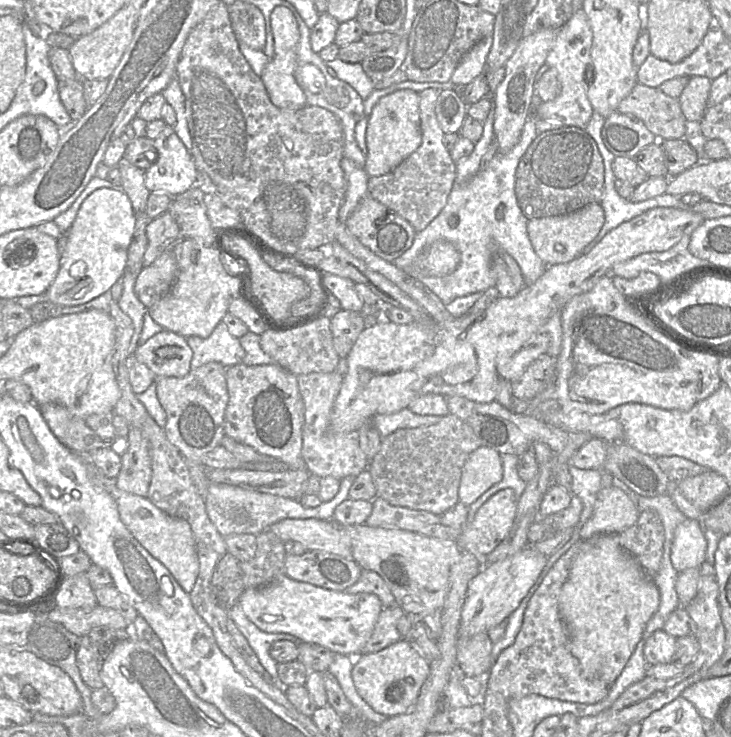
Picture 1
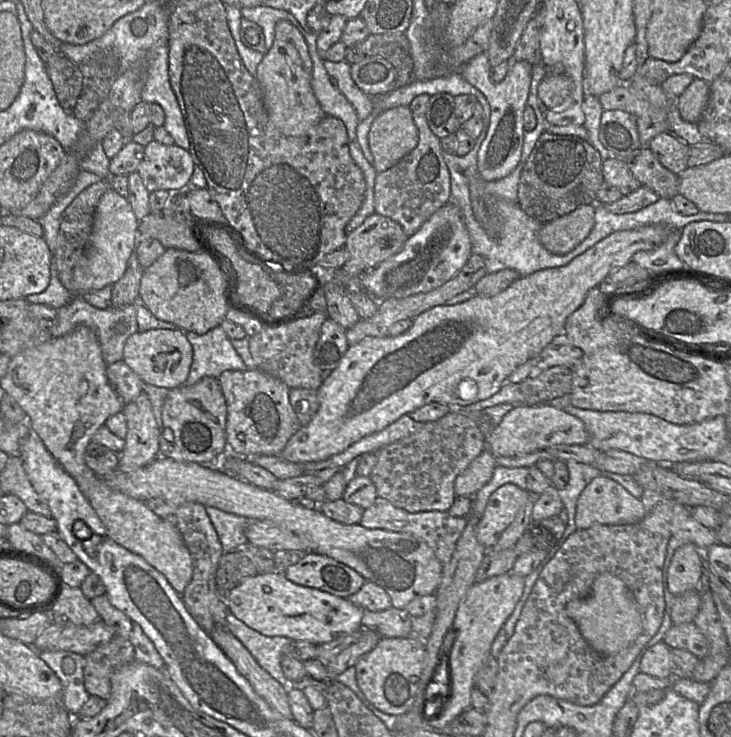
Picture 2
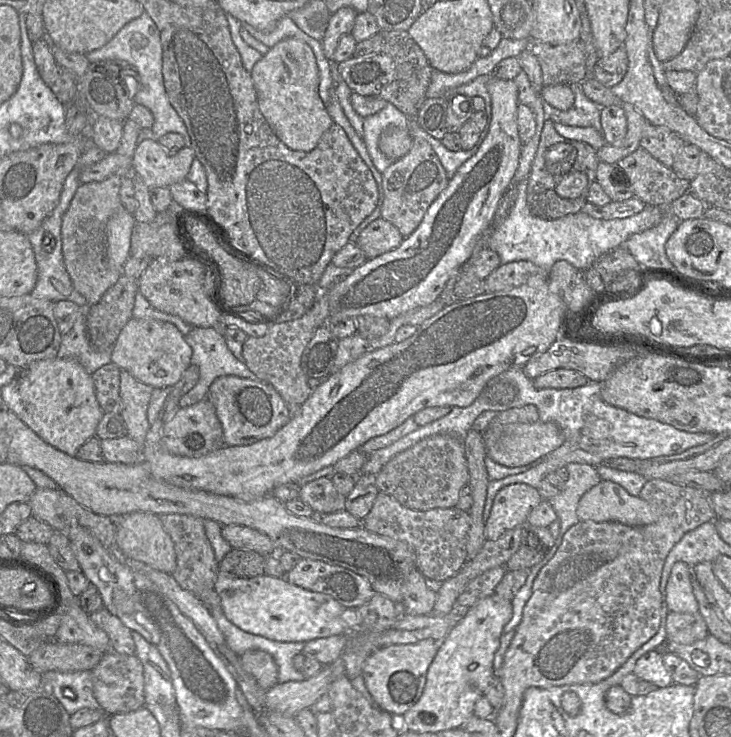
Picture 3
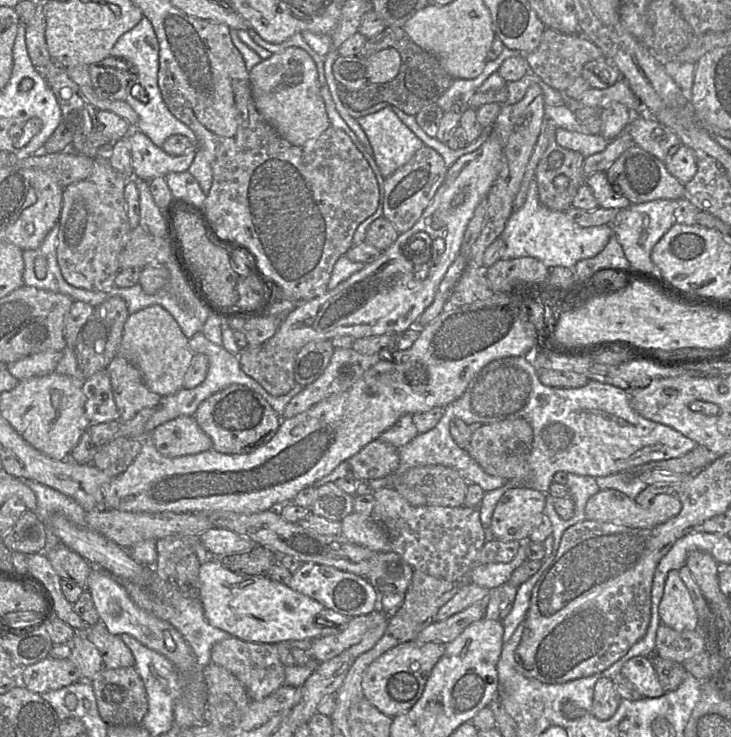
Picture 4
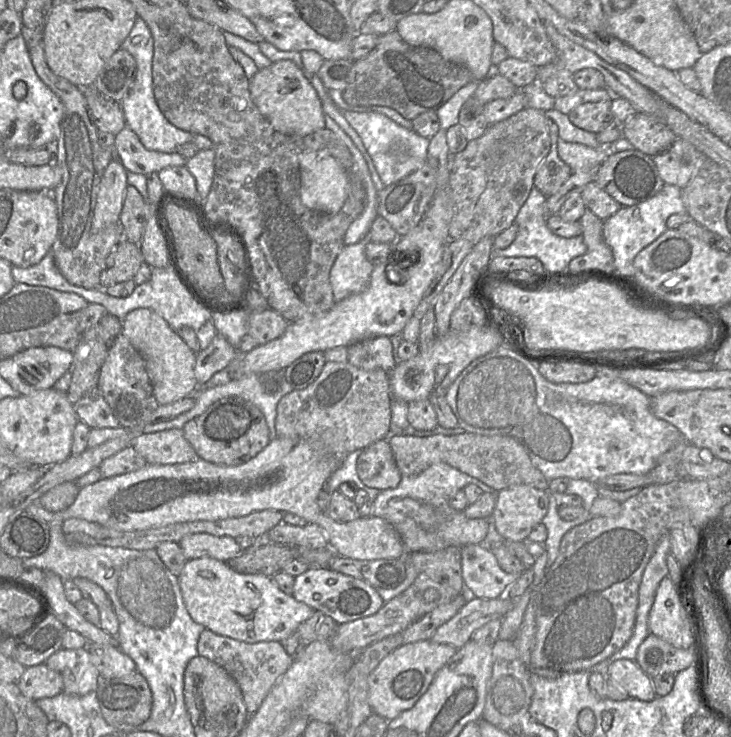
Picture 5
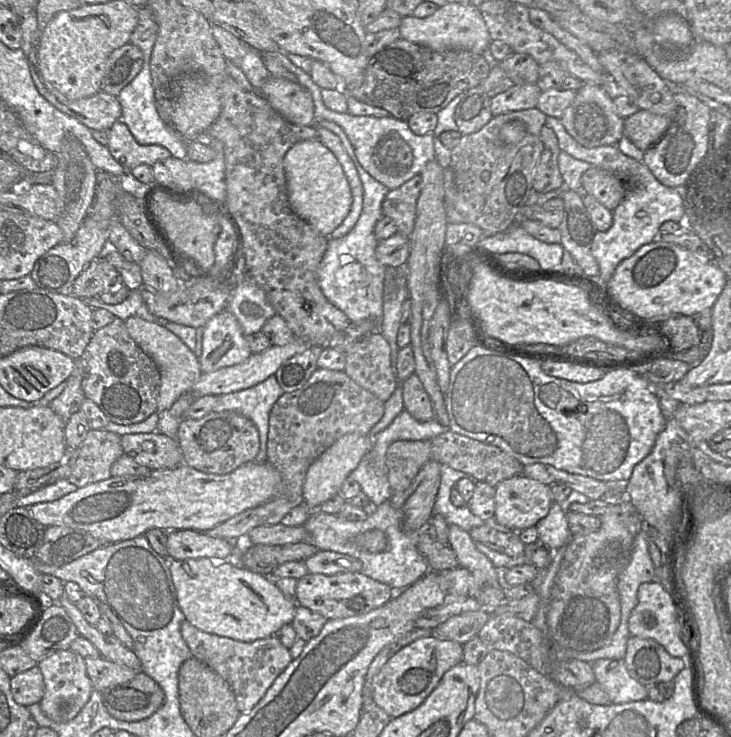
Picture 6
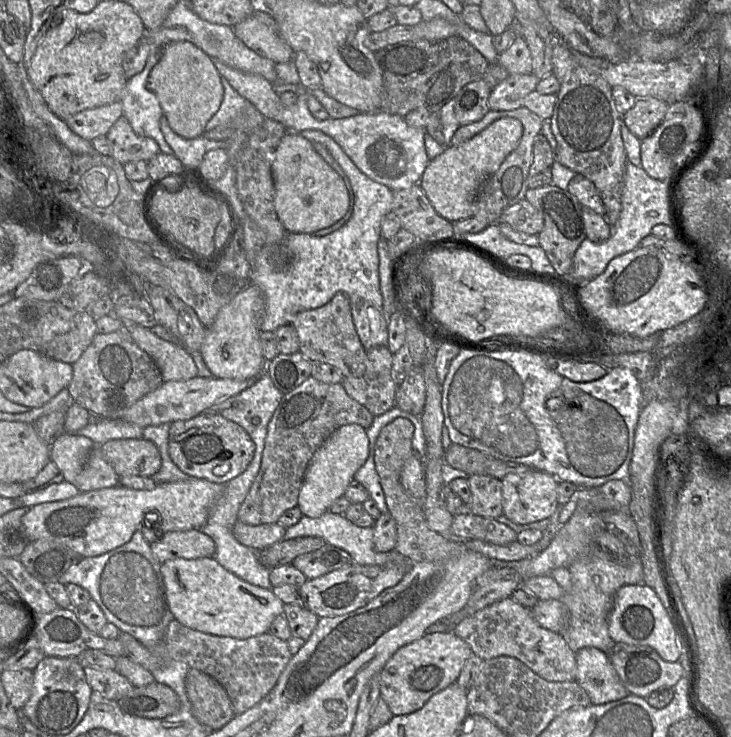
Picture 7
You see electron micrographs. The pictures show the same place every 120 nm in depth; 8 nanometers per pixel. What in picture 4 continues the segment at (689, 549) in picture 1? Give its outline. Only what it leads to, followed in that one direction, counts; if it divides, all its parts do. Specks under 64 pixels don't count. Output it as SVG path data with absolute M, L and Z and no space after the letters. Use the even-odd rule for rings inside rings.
M679 570L668 573L659 605L659 616L661 624L676 631L693 631L699 628L699 615Z

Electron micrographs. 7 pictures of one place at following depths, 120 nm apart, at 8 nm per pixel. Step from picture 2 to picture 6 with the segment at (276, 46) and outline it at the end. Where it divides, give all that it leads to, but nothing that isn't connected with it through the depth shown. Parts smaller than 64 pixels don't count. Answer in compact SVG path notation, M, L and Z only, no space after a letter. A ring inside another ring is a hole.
M270 76L261 86L259 93L287 121L302 126L313 125L313 98L300 84Z

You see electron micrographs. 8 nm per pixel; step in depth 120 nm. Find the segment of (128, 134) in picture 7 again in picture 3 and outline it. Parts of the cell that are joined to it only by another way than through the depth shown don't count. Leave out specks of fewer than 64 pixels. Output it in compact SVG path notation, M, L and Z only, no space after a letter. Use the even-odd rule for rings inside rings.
M146 139L135 148L132 172L138 174L148 188L169 188L187 178L194 158L191 147L183 147L170 154L157 140Z

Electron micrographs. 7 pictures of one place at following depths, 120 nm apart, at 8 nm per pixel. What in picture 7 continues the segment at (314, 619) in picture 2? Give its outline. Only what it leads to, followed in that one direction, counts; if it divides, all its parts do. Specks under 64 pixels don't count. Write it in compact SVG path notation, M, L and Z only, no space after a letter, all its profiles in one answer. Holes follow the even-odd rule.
M214 558L175 559L161 565L168 606L174 616L184 626L218 636L246 639L269 630L272 621L283 615L284 604L273 592L252 585L221 566Z

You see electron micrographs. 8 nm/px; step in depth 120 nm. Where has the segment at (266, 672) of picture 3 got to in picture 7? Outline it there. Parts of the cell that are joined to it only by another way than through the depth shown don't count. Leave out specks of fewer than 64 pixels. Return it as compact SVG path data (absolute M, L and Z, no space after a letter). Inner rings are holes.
M175 619L167 626L164 642L170 657L210 675L225 688L235 715L247 711L270 692L293 656L288 642L268 631L238 639L197 631Z

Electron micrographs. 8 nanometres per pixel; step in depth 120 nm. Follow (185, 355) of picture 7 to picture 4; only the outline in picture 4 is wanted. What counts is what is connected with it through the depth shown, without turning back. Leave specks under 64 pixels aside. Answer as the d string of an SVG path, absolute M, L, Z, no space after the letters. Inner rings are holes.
M151 305L129 315L118 354L135 365L148 389L161 397L183 388L184 376L194 355L174 317L160 305Z

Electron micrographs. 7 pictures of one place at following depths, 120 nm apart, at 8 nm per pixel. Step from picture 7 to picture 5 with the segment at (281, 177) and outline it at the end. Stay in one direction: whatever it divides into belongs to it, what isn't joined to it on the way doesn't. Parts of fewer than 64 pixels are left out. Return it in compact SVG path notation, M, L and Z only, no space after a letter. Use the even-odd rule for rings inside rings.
M326 151L299 156L299 197L308 209L335 214L348 195L348 177L337 160Z

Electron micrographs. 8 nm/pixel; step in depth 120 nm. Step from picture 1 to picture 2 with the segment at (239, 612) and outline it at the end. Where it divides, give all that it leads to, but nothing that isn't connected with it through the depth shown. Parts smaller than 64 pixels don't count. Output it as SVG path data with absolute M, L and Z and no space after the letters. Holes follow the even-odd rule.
M229 611L226 616L226 629L251 653L263 670L283 686L289 686L281 667L282 649L295 640L265 636L248 627Z

